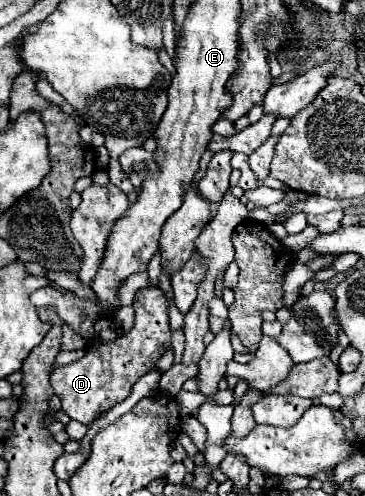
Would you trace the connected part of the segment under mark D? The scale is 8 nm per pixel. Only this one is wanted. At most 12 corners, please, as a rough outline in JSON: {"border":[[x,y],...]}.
{"border":[[137,293],[135,327],[55,367],[63,411],[81,423],[131,393],[171,349],[169,299]]}

